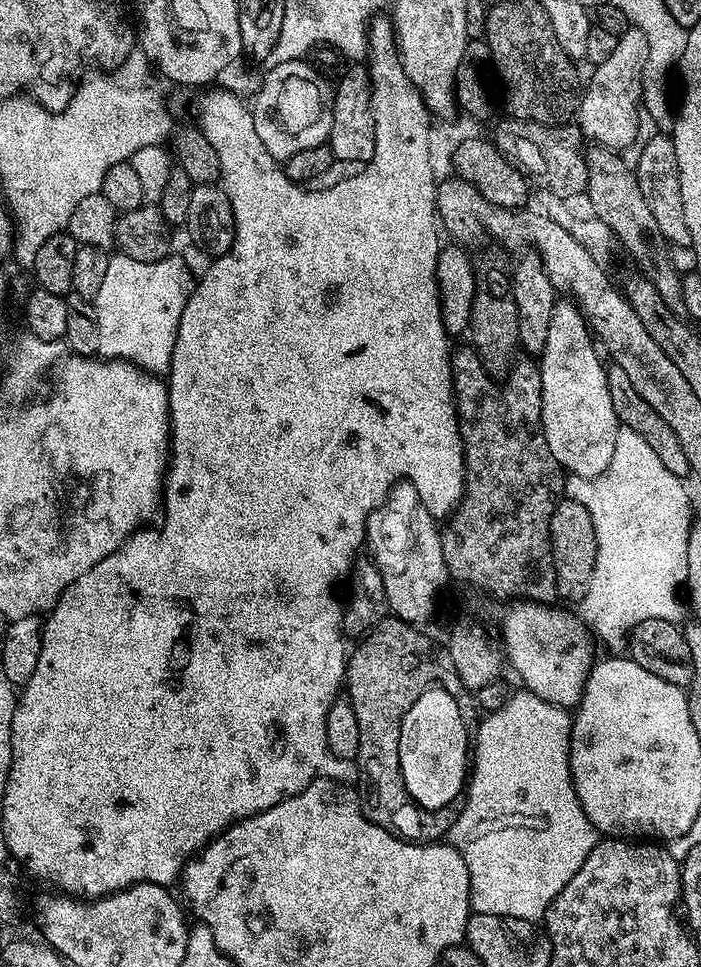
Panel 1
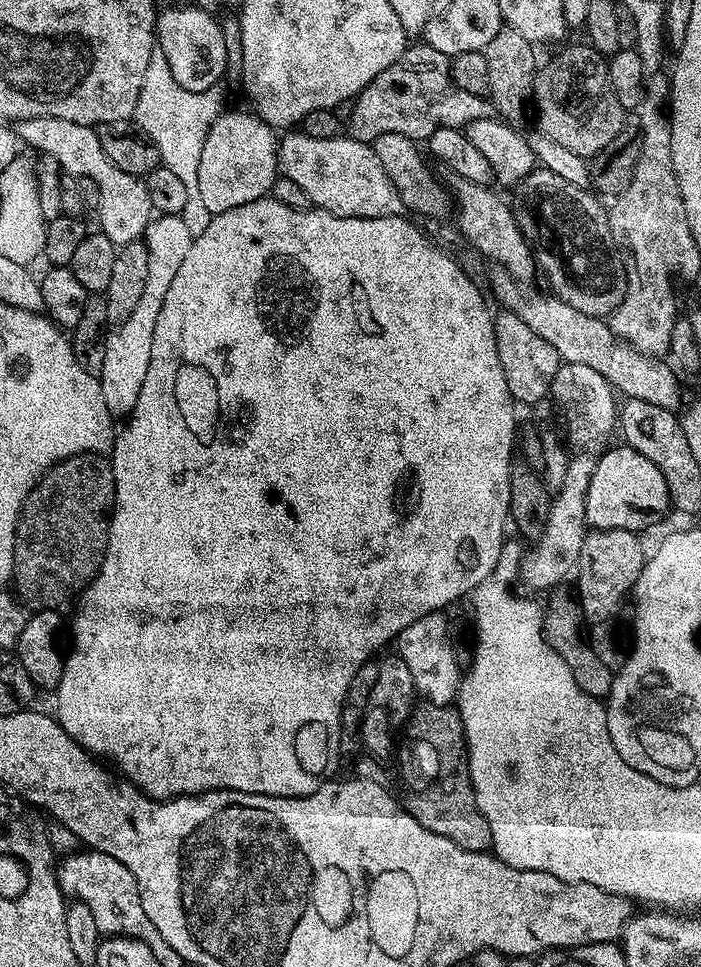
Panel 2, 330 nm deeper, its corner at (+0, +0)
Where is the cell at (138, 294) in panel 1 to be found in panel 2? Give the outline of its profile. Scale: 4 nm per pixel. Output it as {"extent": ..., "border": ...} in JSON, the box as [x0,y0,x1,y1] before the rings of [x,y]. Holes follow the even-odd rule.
{"extent":[98,215,193,418],"border":[[[157,215],[149,222],[143,234],[142,241],[149,254],[149,270],[142,298],[134,307],[134,312],[117,323],[104,337],[106,358],[102,358],[102,370],[98,379],[102,386],[102,399],[106,401],[106,410],[110,410],[114,418],[124,418],[132,413],[138,402],[138,394],[142,394],[142,382],[146,382],[146,370],[150,370],[154,322],[158,322],[158,310],[162,310],[162,302],[166,302],[166,290],[170,290],[170,282],[174,282],[174,274],[178,274],[193,239],[183,215]]]}

